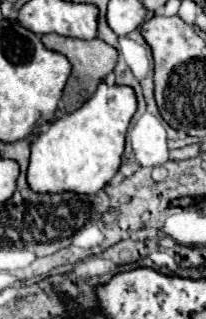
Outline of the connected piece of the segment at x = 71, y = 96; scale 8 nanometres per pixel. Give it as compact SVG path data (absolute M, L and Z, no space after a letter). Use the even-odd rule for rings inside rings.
M43 34L41 36L43 44L47 48L53 48L55 52L61 52L69 58L71 66L73 66L73 72L65 84L65 90L63 90L63 106L65 106L65 112L73 112L77 108L81 108L87 98L91 96L91 92L95 92L97 84L115 68L117 64L117 50L113 46L109 46L107 42L99 40L99 38L93 38L93 40L79 40L79 38L69 38L69 36L61 36L61 34Z

